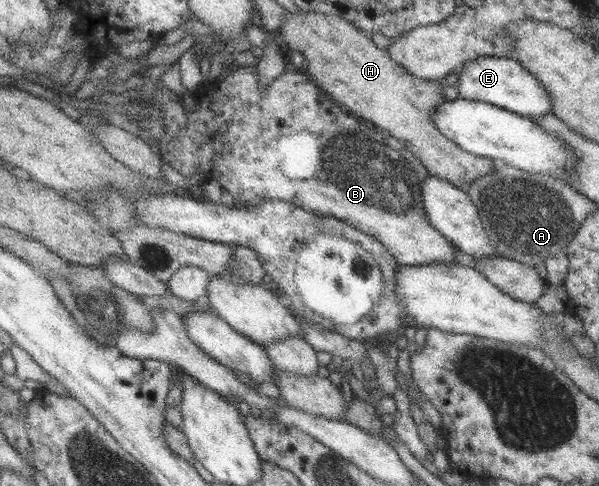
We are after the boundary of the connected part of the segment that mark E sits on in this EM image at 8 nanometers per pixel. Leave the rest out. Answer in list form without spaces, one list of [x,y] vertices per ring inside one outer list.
[[[484,56],[467,61],[458,74],[456,85],[459,99],[488,102],[524,117],[543,117],[552,113],[545,87],[511,56]]]

